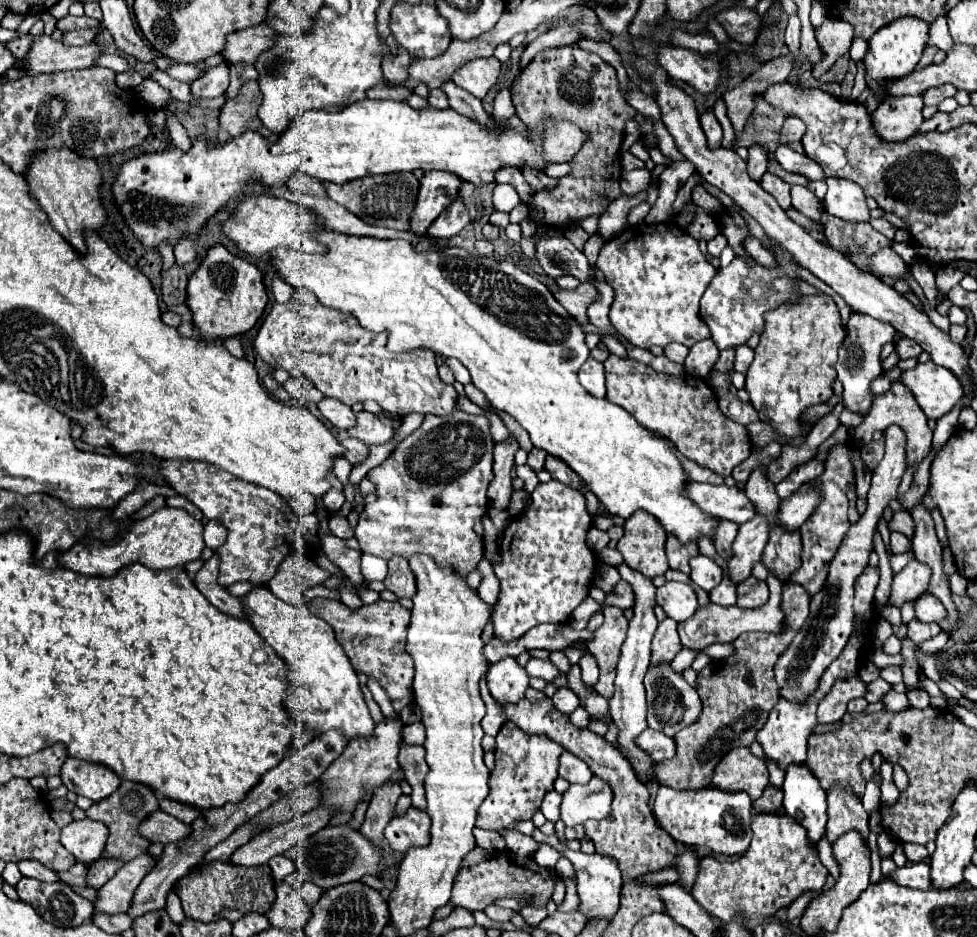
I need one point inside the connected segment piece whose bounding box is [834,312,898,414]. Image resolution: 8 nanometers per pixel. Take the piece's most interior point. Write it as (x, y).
(858, 364)

